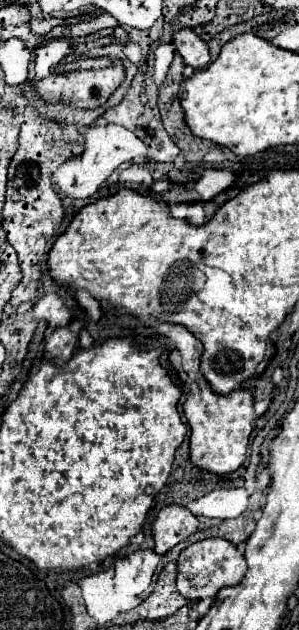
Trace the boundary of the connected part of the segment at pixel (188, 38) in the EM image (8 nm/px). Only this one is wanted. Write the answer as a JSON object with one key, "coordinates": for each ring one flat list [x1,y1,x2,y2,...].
{"coordinates":[[189,27,179,29,173,35,173,45,175,45,175,51,179,51,179,55,183,57,183,63,191,65,193,69,203,69,211,61,207,43,199,35,195,35,195,31]]}

